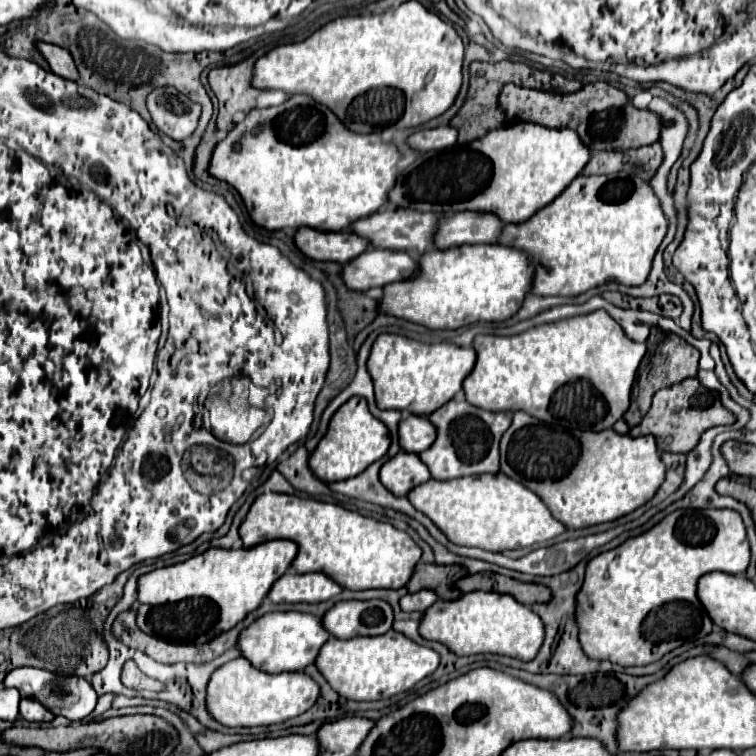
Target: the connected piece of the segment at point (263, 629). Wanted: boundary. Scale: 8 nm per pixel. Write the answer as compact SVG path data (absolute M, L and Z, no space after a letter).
M270 612L254 620L248 628L244 628L238 636L240 654L258 670L264 672L298 672L308 664L314 664L318 650L328 640L328 632L322 626L322 620L312 614L302 612Z

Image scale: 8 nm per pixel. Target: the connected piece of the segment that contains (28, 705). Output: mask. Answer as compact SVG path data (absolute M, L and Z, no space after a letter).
M24 698L20 700L20 718L28 720L28 722L52 722L54 714L50 710L46 710L42 704L38 704L32 698Z

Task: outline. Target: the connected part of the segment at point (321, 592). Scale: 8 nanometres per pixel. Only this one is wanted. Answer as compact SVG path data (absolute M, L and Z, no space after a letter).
M288 572L282 578L278 578L278 582L274 582L274 586L266 594L266 598L270 598L276 604L280 604L280 602L314 604L314 602L324 602L340 592L342 592L342 588L326 574L320 574L320 572L290 574Z

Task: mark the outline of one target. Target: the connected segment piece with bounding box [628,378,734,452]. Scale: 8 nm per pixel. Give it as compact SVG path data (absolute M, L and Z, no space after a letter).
M686 378L680 384L658 390L642 422L630 428L628 434L630 436L646 436L646 434L656 436L660 452L688 452L698 444L700 434L704 430L712 426L726 426L732 422L734 422L734 416L720 404L718 392L704 388L696 378Z

